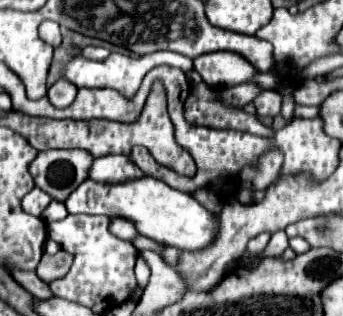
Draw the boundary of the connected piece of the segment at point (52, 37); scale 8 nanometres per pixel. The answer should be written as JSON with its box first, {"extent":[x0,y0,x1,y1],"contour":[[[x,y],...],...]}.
{"extent":[38,25,62,47],"contour":[[[42,25],[42,29],[38,29],[38,33],[40,33],[40,39],[52,47],[58,47],[62,43],[58,25]]]}

